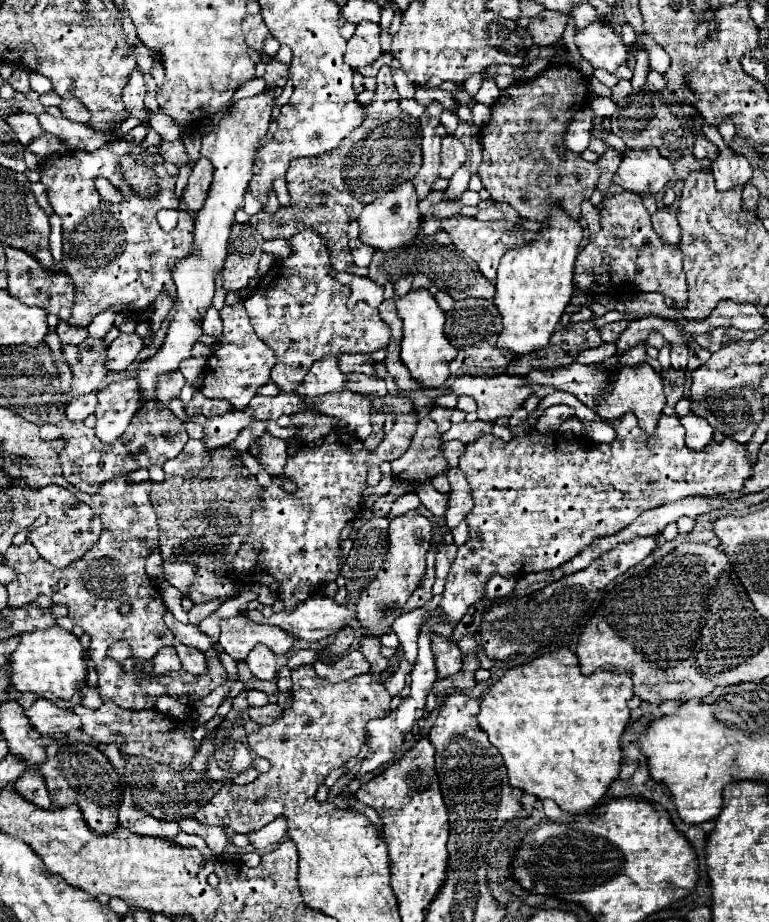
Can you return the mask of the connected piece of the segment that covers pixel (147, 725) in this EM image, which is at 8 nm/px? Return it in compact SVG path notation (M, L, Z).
M103 703L99 709L85 709L83 705L75 705L73 711L83 721L83 731L97 743L113 743L117 737L123 739L121 753L125 755L143 755L151 761L169 765L173 771L183 771L183 767L191 765L197 747L193 739L193 727L175 719L171 713L161 713L157 709L121 709L113 703Z

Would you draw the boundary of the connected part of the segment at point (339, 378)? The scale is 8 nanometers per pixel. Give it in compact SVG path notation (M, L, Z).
M325 357L315 361L305 375L305 381L295 389L303 397L319 397L347 387L347 373L339 367L339 357Z

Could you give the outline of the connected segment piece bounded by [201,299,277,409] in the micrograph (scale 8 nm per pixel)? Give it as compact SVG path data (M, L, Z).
M239 299L233 305L225 305L221 309L221 319L223 319L223 335L219 339L215 353L207 359L201 393L213 399L229 399L233 409L247 409L249 401L257 393L257 387L269 381L269 373L277 363L277 355L255 335L243 299Z

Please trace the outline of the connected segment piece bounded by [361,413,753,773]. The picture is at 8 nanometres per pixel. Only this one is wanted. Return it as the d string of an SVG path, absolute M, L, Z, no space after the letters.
M625 413L613 423L613 429L617 431L613 443L585 443L583 439L565 439L563 433L543 435L537 431L513 437L507 443L495 435L483 435L467 443L459 469L467 477L475 507L465 517L469 539L457 551L439 605L445 621L441 615L423 621L419 657L411 671L411 693L387 717L367 723L371 751L361 761L361 773L375 771L399 755L403 735L423 717L427 695L437 679L435 659L429 649L435 627L455 627L467 607L483 597L483 585L493 573L507 577L557 569L597 537L621 531L647 509L691 495L741 491L753 473L747 445L731 437L721 443L711 441L703 451L689 449L679 417L663 415L657 431L645 435L633 413Z

